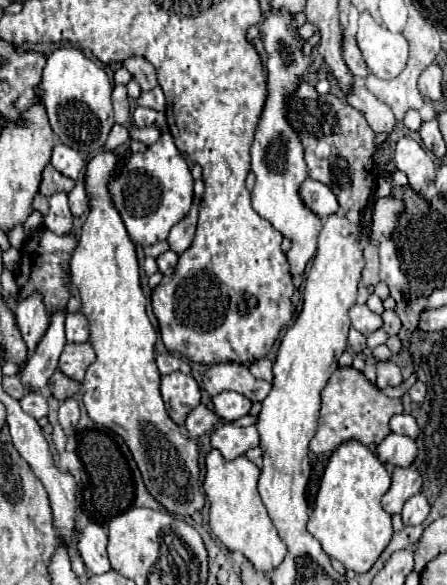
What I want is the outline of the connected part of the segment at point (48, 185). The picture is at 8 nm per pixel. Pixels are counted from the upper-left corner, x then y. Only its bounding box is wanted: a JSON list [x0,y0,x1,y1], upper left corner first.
[39,164,75,196]

